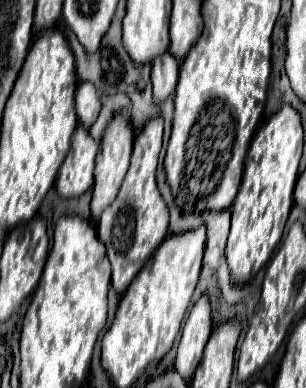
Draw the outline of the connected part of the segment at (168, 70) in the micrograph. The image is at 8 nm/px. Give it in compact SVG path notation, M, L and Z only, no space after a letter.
M168 51L152 61L152 87L156 103L174 95L178 83L178 67L180 67L178 59Z

